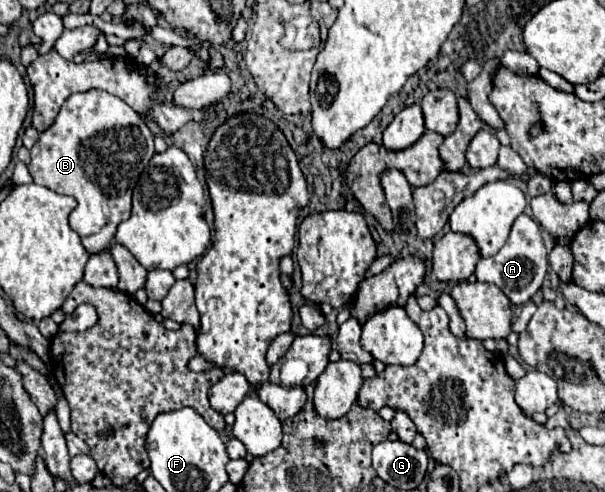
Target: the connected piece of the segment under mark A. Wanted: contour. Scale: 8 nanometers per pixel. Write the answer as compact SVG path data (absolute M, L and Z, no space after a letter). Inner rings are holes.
M526 214L518 216L506 244L498 250L498 254L490 258L482 258L476 266L476 278L480 282L496 284L512 304L524 304L528 302L542 286L544 276L548 270L548 250L544 246L544 238L540 232L540 226Z

